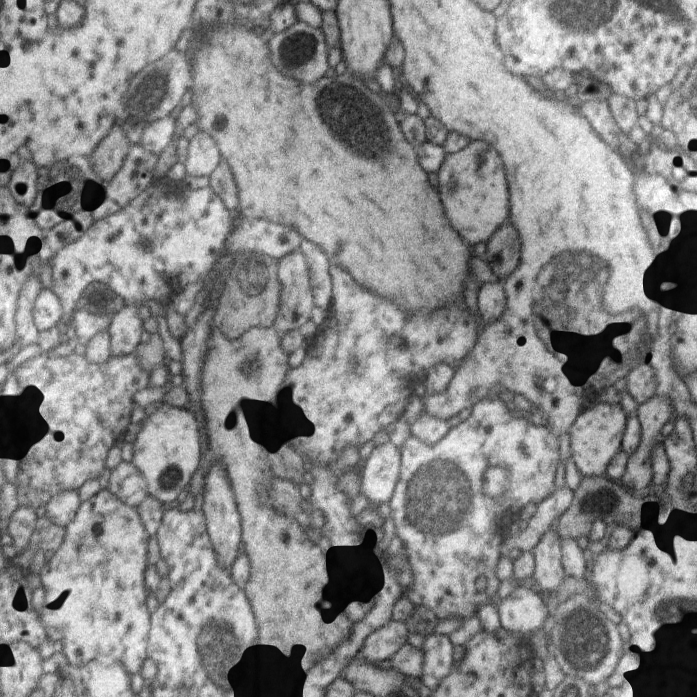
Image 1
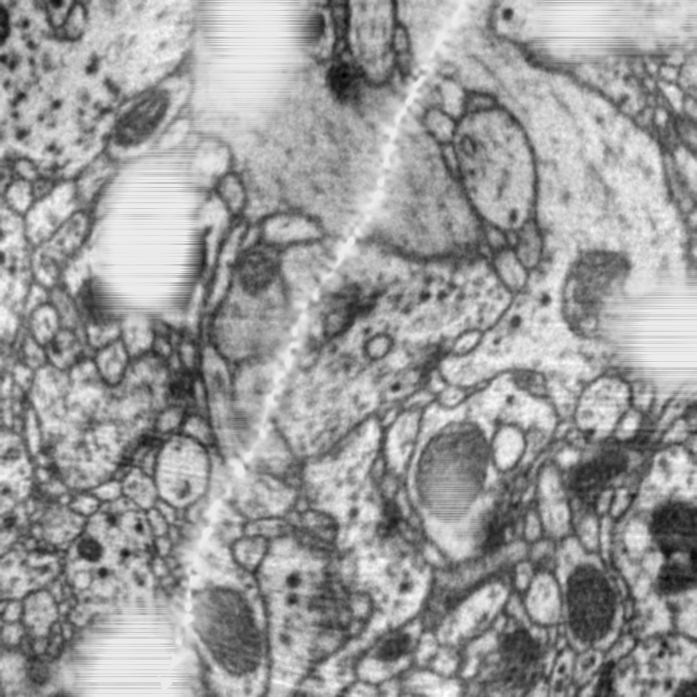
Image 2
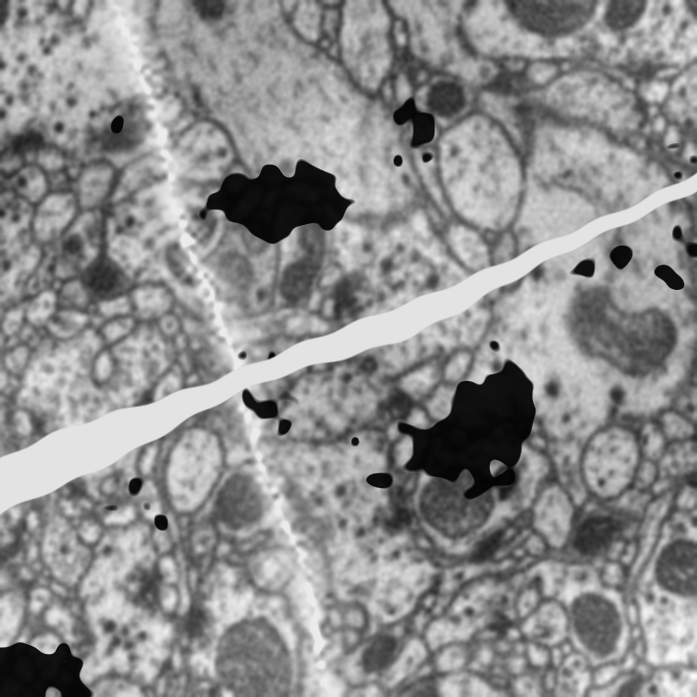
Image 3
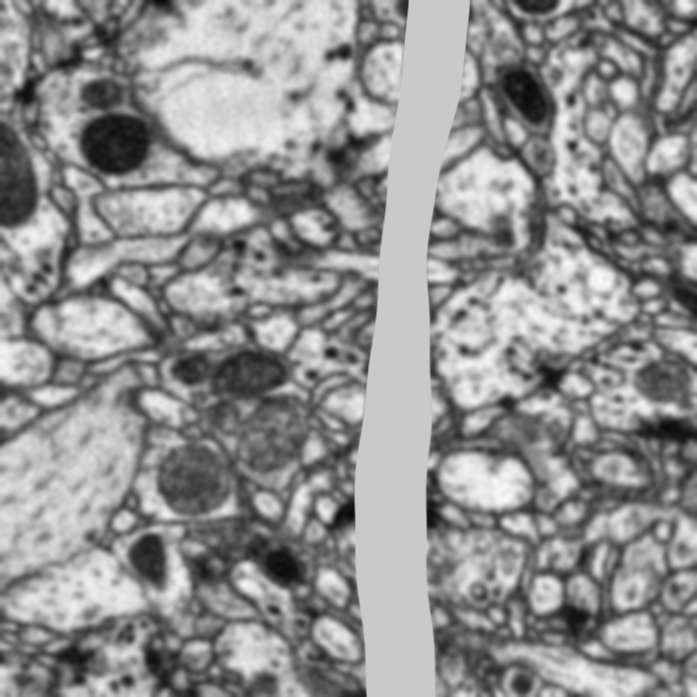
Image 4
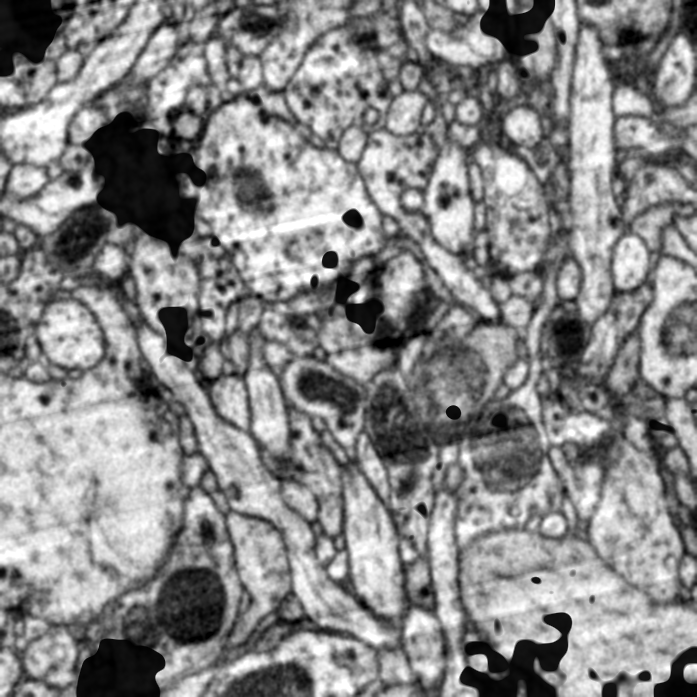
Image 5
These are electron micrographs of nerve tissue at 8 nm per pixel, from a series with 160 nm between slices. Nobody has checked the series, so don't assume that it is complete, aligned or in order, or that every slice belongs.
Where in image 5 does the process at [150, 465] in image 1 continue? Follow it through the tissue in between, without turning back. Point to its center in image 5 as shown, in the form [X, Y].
[447, 209]

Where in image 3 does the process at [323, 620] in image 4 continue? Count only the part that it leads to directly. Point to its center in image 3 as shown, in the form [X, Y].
[42, 310]

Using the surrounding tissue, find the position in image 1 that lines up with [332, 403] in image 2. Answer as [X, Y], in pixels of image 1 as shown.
[324, 405]

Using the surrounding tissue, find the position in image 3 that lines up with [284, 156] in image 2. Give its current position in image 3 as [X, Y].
[270, 141]

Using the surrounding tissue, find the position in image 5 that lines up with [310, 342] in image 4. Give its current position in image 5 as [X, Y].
[351, 354]

